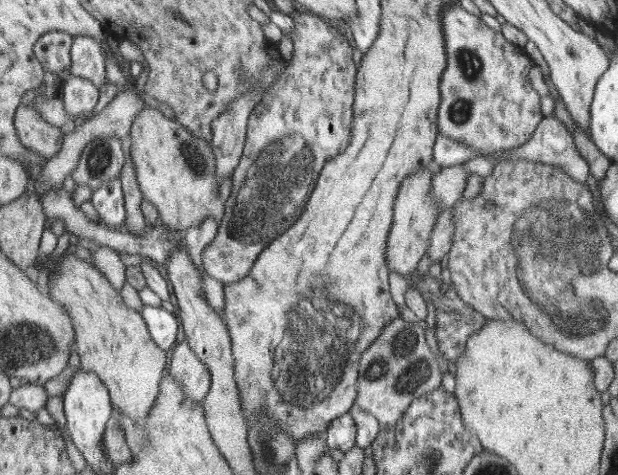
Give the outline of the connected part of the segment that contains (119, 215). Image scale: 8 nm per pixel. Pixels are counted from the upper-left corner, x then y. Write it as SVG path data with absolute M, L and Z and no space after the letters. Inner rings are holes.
M119 178L103 182L92 193L91 201L98 211L100 220L109 225L120 225L124 229L126 223L125 195Z

